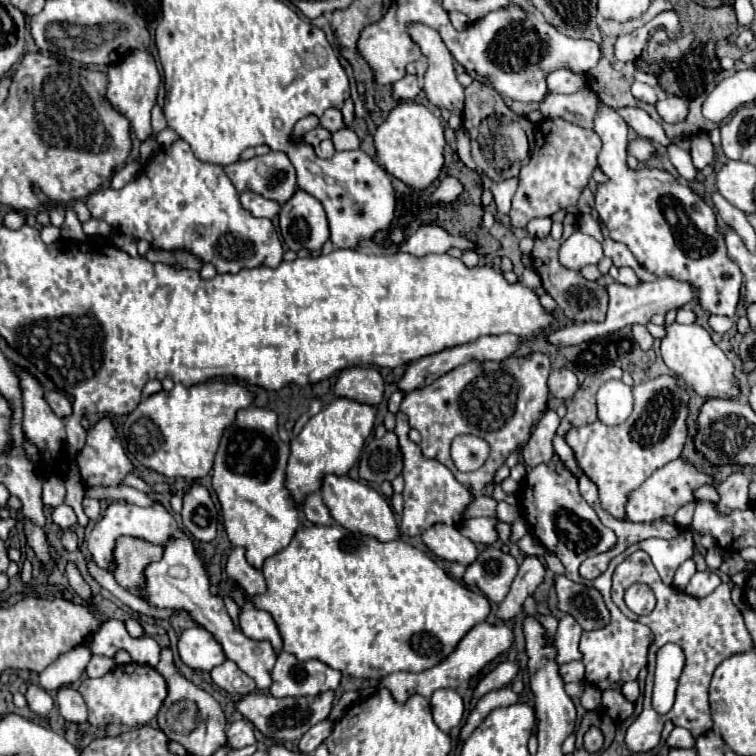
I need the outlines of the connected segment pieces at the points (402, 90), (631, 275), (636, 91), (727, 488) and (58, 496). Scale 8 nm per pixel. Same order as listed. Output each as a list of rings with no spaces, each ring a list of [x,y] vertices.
[[[409,74],[405,78],[401,78],[399,82],[393,84],[393,94],[399,100],[413,100],[419,92],[421,92],[421,88],[419,88],[417,78],[415,76],[409,76]]]
[[[619,268],[619,278],[617,282],[625,284],[625,286],[637,286],[639,284],[639,278],[637,274],[633,272],[633,268]]]
[[[633,82],[631,84],[631,94],[641,100],[641,102],[647,102],[647,104],[655,104],[657,102],[657,94],[651,86],[647,84],[641,84],[641,82]]]
[[[733,472],[727,476],[725,482],[719,484],[719,494],[721,494],[721,500],[717,502],[717,508],[727,514],[735,508],[743,510],[749,506],[749,476],[743,474],[743,472]]]
[[[59,474],[45,478],[45,506],[59,506],[65,500],[65,480]]]

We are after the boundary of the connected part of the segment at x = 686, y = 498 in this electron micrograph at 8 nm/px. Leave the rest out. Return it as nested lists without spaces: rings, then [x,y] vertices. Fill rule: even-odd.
[[[677,458],[669,464],[665,464],[663,468],[655,470],[653,476],[649,476],[641,488],[637,488],[627,502],[627,520],[631,522],[653,522],[657,518],[673,518],[675,512],[689,504],[695,502],[693,492],[703,486],[703,484],[711,484],[715,478],[699,468],[695,468],[693,464],[685,462],[683,458]]]

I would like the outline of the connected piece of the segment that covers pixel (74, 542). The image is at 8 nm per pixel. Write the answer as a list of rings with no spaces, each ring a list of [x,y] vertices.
[[[65,530],[63,536],[61,536],[61,544],[67,552],[77,552],[79,550],[79,540],[77,540],[77,534],[73,530]]]

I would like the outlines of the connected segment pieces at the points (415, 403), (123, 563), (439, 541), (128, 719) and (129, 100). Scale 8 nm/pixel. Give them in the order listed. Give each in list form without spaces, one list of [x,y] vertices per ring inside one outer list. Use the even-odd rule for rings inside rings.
[[[543,352],[511,356],[503,362],[467,362],[443,374],[429,386],[407,392],[401,402],[401,410],[409,416],[409,426],[419,430],[419,446],[423,454],[445,464],[461,484],[479,492],[493,482],[495,470],[519,442],[529,438],[529,428],[541,420],[547,408],[549,372],[551,364]],[[459,434],[475,434],[491,446],[491,456],[475,472],[459,472],[449,456],[451,442]]]
[[[121,536],[117,538],[115,546],[115,562],[117,570],[113,572],[117,584],[131,592],[137,598],[145,598],[145,566],[149,562],[157,562],[161,558],[163,550],[161,546],[153,546],[151,542],[145,542],[143,538],[133,538],[133,536]]]
[[[435,524],[423,534],[423,544],[439,558],[447,562],[459,562],[463,566],[469,566],[477,560],[477,546],[465,538],[459,528]]]
[[[131,662],[117,666],[115,670],[111,670],[101,678],[85,678],[79,686],[79,692],[89,708],[91,726],[107,726],[107,724],[143,726],[159,712],[167,696],[167,682],[153,666]]]
[[[133,50],[119,64],[109,66],[107,76],[109,76],[107,100],[111,102],[111,106],[117,112],[121,112],[131,122],[131,128],[141,142],[149,140],[153,134],[153,130],[151,130],[151,108],[157,100],[157,88],[161,84],[161,75],[157,70],[155,58],[147,50]]]

